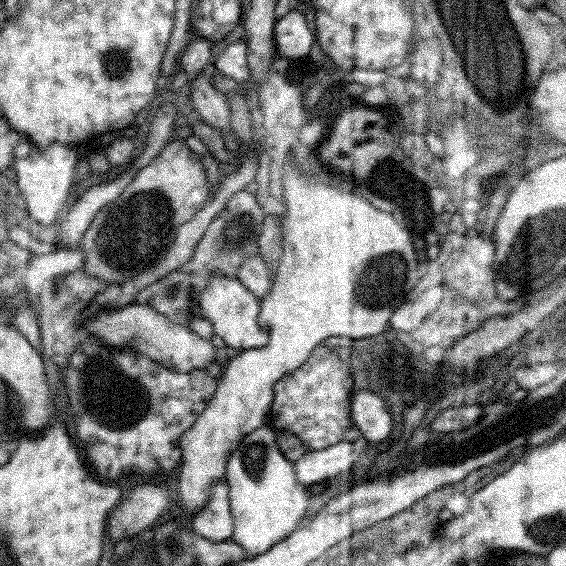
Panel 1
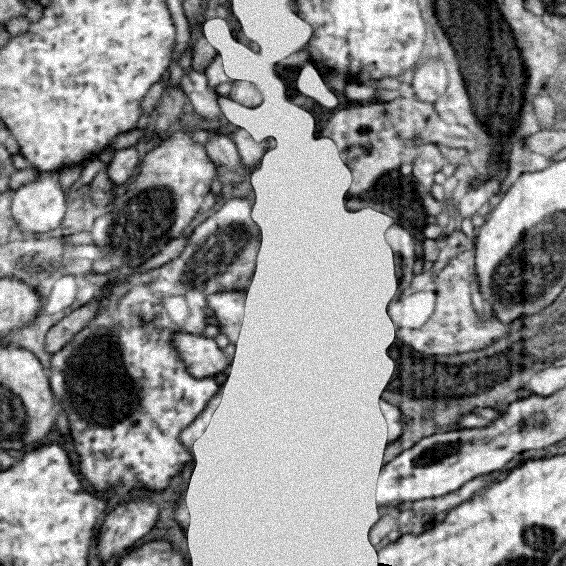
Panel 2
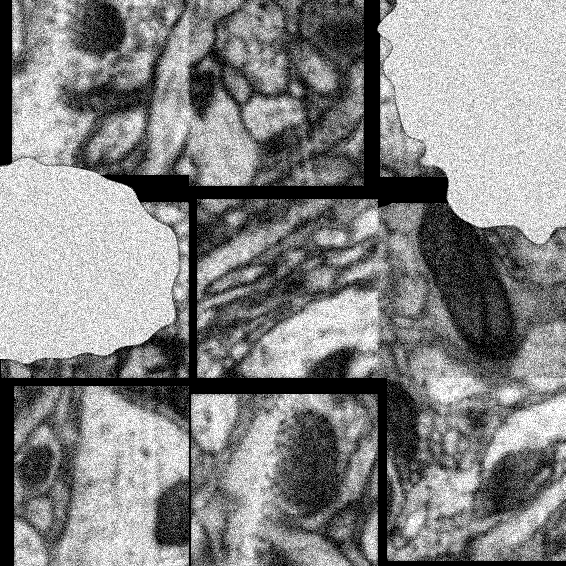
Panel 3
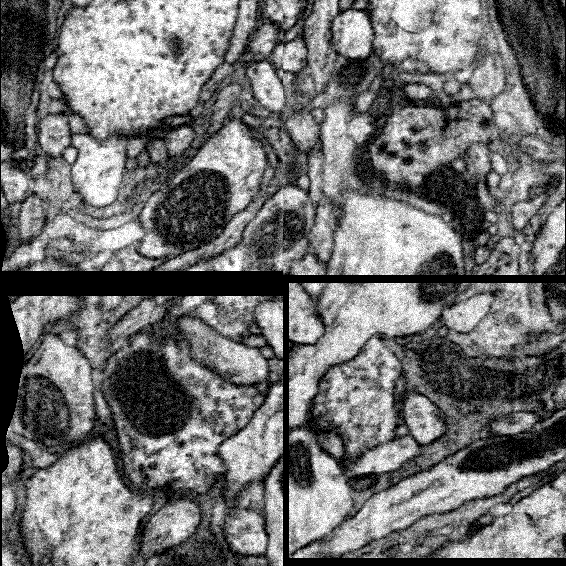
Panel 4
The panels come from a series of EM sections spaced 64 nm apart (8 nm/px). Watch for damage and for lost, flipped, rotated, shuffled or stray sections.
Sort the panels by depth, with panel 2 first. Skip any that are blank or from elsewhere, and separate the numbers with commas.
2, 4, 1, 3

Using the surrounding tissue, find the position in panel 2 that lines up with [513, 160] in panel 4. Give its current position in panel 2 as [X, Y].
[458, 155]

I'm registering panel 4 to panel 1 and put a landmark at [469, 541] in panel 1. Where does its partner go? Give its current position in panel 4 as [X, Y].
[509, 546]

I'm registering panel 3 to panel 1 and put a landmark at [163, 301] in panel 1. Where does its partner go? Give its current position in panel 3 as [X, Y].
[333, 537]

